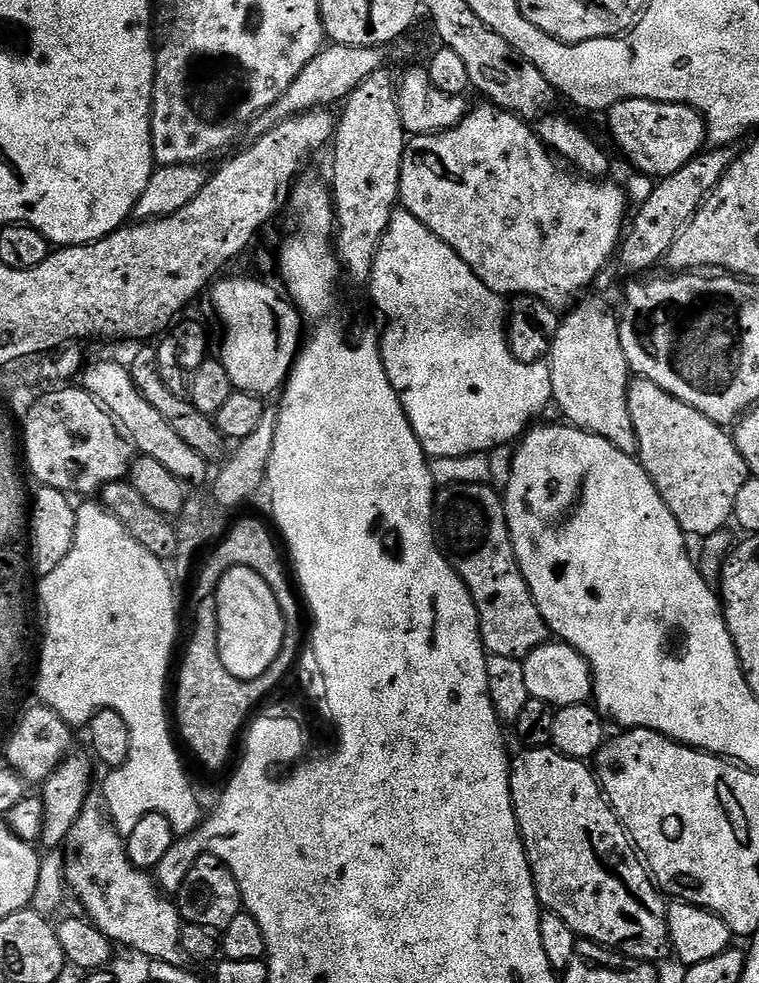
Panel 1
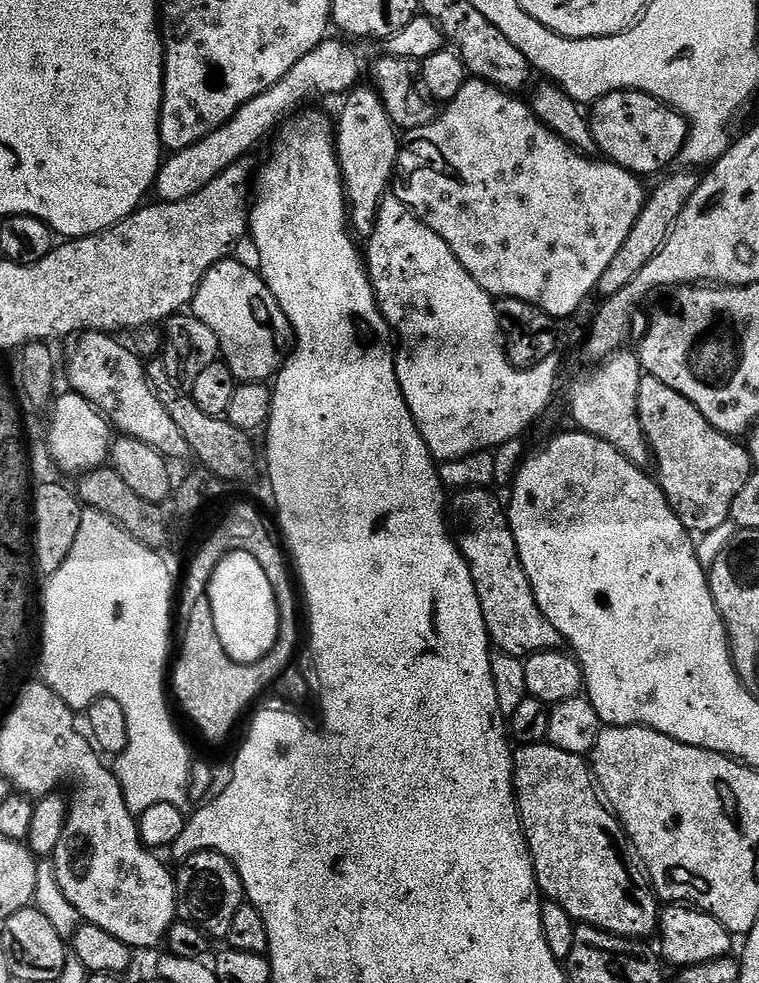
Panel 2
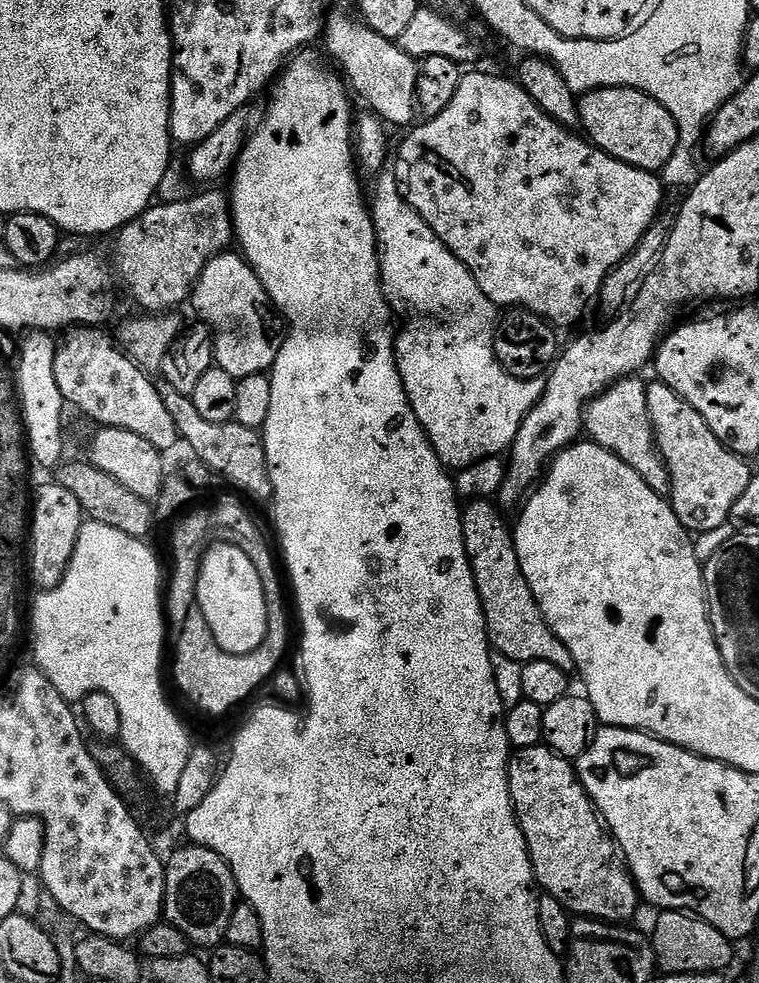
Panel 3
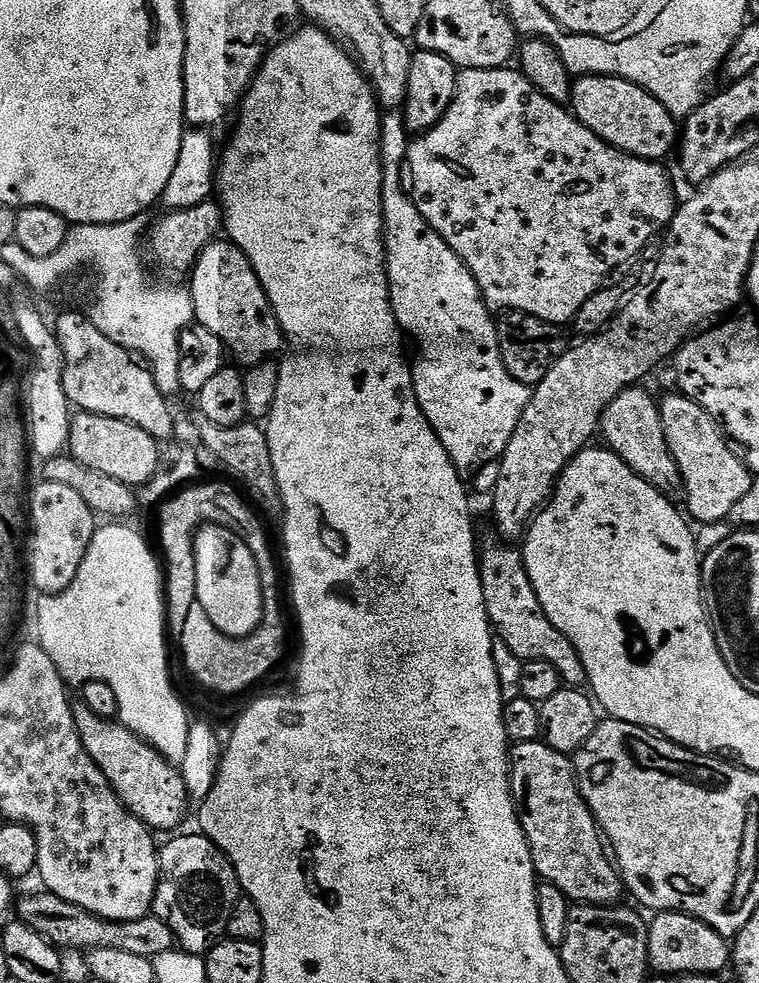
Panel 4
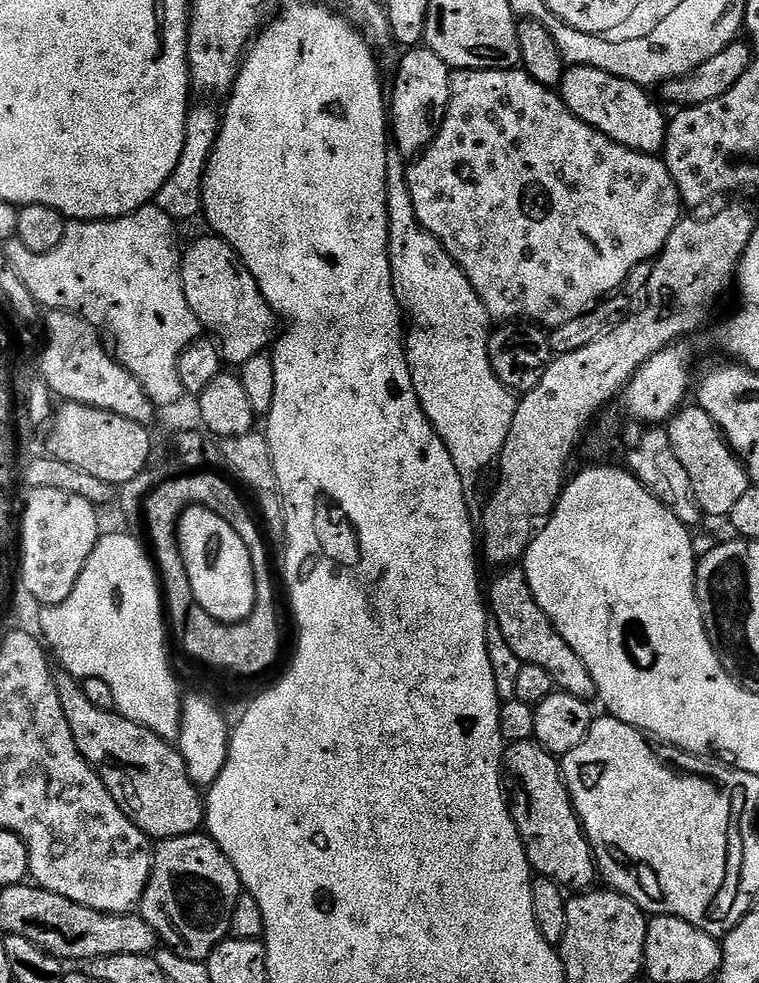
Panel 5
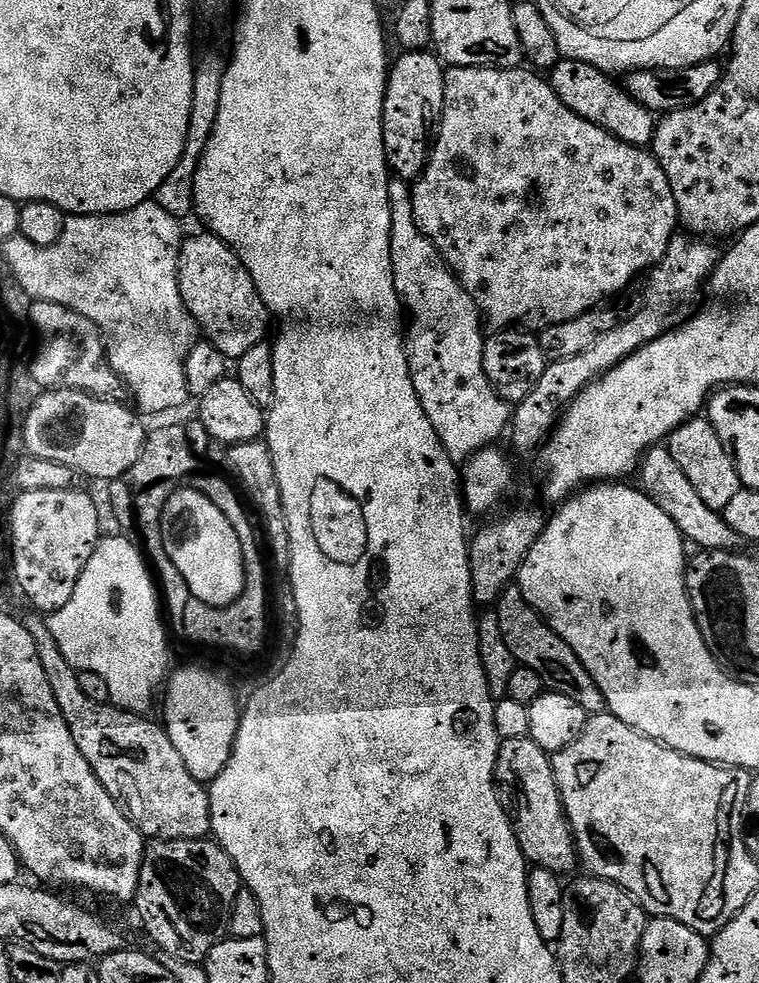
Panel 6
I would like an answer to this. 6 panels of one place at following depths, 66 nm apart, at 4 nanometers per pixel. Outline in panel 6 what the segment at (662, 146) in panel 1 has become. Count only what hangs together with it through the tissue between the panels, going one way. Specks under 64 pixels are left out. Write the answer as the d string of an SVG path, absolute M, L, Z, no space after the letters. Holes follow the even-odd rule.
M562 58L550 70L550 83L554 94L574 110L586 122L594 122L594 126L602 126L608 135L618 138L635 148L647 149L656 134L657 113L652 112L642 102L638 102L624 88L619 79L609 73L598 70L579 58Z

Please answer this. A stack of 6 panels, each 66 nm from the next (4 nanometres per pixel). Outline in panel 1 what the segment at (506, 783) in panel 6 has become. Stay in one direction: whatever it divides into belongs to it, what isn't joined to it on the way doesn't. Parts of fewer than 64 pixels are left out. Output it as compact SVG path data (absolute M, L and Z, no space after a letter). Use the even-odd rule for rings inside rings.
M551 746L529 748L521 753L510 764L510 790L541 909L558 914L580 940L592 940L635 960L660 962L670 952L669 901L657 888L624 825L612 811L595 771L585 761L570 758Z

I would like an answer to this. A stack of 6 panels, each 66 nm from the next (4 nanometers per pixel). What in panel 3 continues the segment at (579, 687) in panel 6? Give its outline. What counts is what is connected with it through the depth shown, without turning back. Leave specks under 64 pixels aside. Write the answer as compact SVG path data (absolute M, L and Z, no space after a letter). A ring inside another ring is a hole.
M476 498L463 509L464 545L472 559L472 573L482 602L482 610L488 627L488 638L495 649L511 660L525 665L531 660L554 662L562 671L576 672L576 663L562 646L562 638L550 630L518 562L513 529L504 521L505 513L491 499Z

